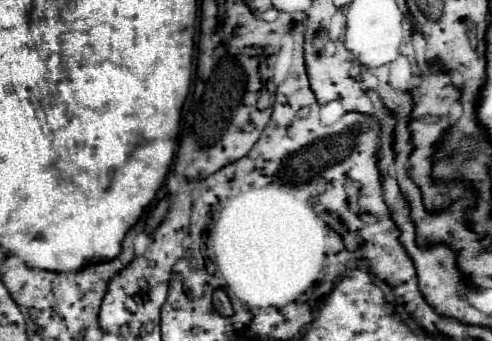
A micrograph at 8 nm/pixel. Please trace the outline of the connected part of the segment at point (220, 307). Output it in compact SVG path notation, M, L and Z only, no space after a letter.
M218 288L216 292L214 292L214 310L220 314L220 316L232 316L234 312L232 312L232 304L230 304L230 300L228 300L228 294L222 290L222 288Z

